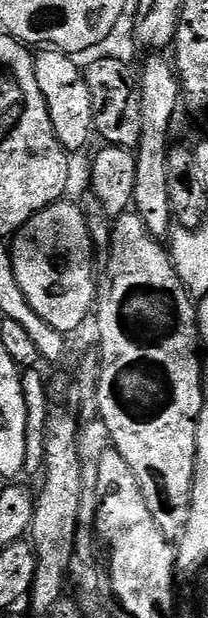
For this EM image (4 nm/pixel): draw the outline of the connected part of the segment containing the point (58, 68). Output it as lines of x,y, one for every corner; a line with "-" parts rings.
43,48
34,55
37,72
37,88
41,88
41,96
45,96
45,104
49,108
49,120
53,124
53,132
57,140
68,152
83,150
90,144
95,134
93,120
93,96
89,96
89,84
83,79
83,70
76,59
64,50

